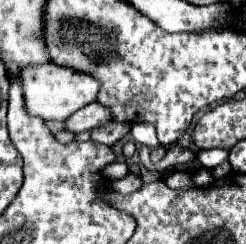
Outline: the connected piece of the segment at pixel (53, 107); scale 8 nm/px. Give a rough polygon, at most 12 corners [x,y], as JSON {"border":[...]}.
{"border":[[54,63],[18,71],[24,107],[64,121],[96,99],[98,83]]}

